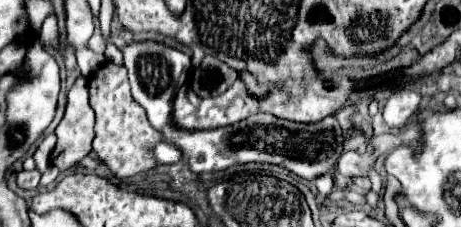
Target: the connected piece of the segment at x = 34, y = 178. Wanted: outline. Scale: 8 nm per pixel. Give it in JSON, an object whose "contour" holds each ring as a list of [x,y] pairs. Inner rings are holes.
{"contour":[[[21,170],[17,174],[17,184],[23,190],[37,190],[39,188],[39,178],[41,178],[41,172],[39,170],[31,170],[31,172]]]}

